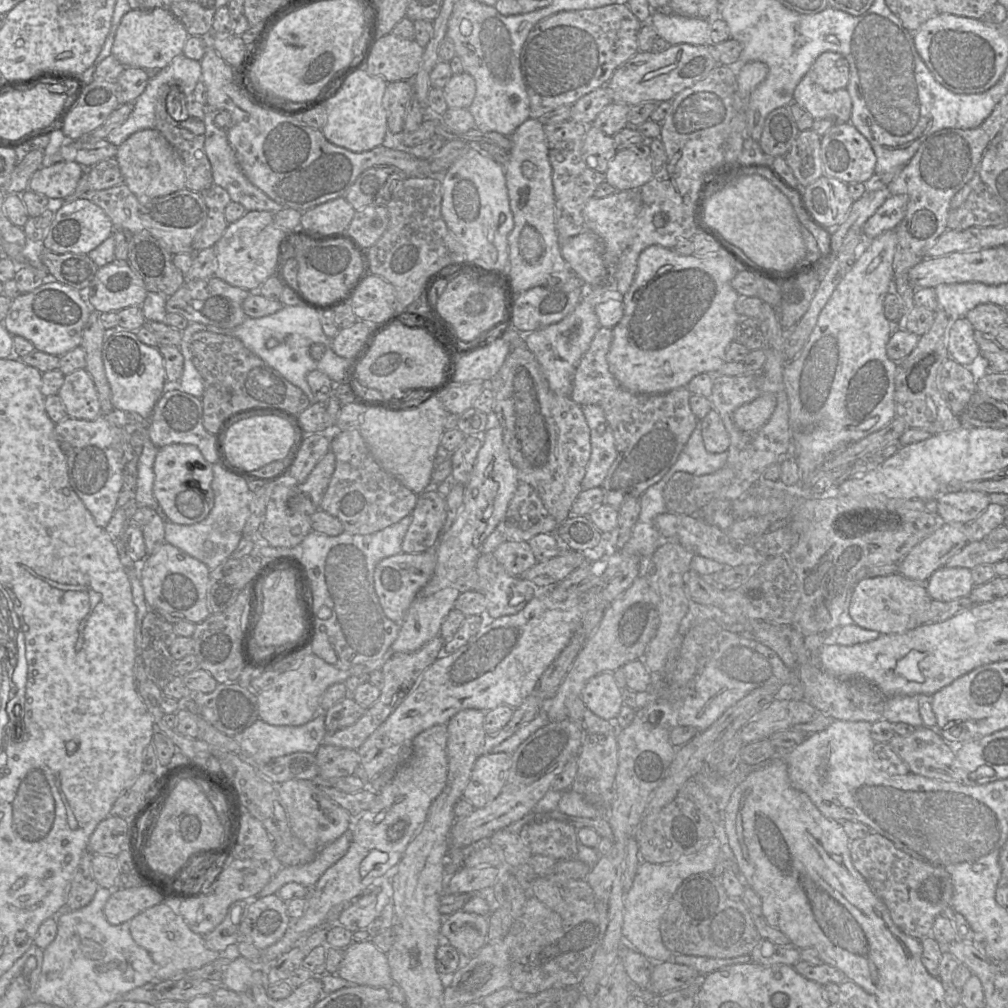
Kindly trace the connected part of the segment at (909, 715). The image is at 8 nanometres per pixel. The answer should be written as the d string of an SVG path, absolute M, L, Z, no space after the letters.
M894 695L887 697L883 718L893 724L906 723L916 729L923 727L919 712L919 700L915 695Z

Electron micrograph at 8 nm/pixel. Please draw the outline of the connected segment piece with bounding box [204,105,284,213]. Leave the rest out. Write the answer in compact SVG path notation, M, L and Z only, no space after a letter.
M206 105L204 122L204 149L211 164L213 183L224 188L228 192L231 201L241 204L247 211L269 211L276 213L283 210L284 207L282 205L272 200L261 189L252 184L242 172L235 153L229 144L227 131L218 127L214 122L214 118L218 110L219 109L216 108L207 108Z

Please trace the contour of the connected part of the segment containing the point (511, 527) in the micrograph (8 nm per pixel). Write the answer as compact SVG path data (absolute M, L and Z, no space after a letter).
M519 483L504 518L484 541L481 553L492 553L507 541L529 541L540 533L555 533L557 528L535 489Z

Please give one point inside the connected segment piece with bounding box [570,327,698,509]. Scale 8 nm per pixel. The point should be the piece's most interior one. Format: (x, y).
(650, 430)

